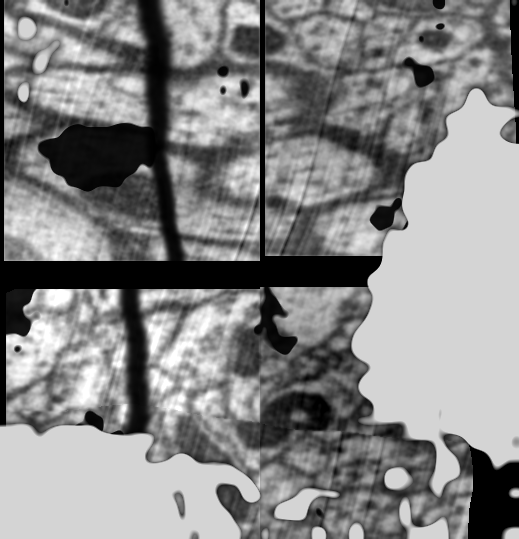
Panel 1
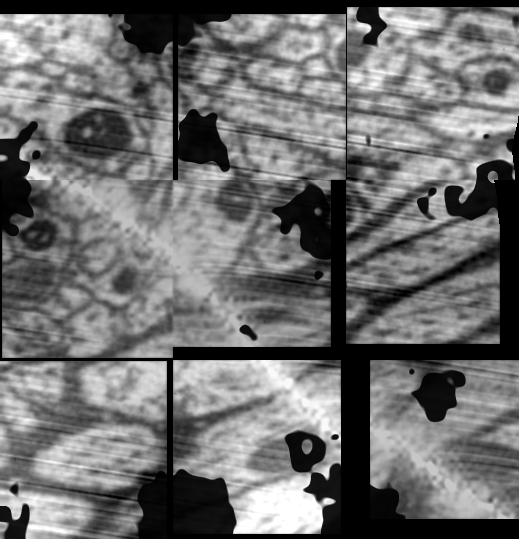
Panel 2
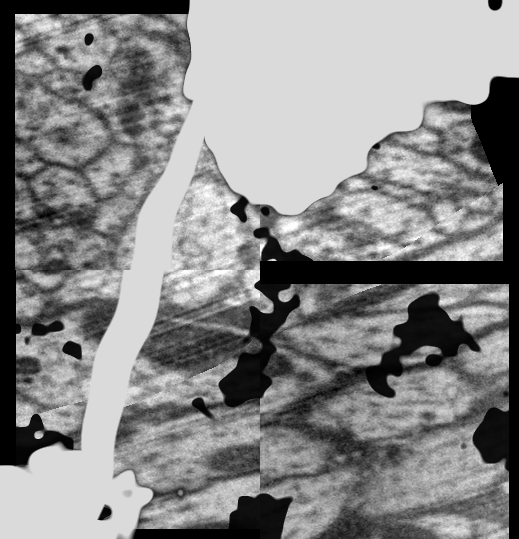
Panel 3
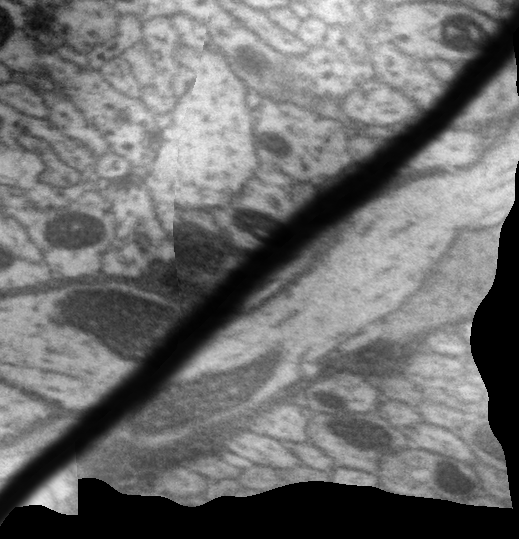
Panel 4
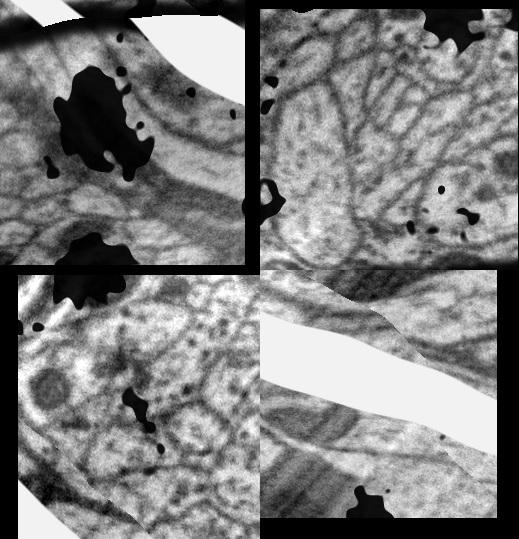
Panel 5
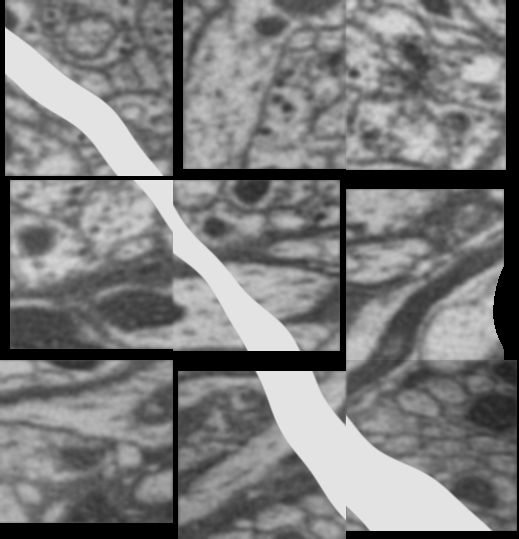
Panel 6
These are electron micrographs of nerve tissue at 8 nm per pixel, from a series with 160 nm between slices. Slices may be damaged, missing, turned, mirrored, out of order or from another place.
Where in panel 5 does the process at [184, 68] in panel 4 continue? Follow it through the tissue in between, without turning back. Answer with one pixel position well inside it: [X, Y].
[350, 80]

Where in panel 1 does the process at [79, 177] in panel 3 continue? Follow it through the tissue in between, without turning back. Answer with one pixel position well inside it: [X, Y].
[270, 494]

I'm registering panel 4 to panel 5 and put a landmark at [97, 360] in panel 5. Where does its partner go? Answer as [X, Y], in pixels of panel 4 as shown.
[461, 53]

